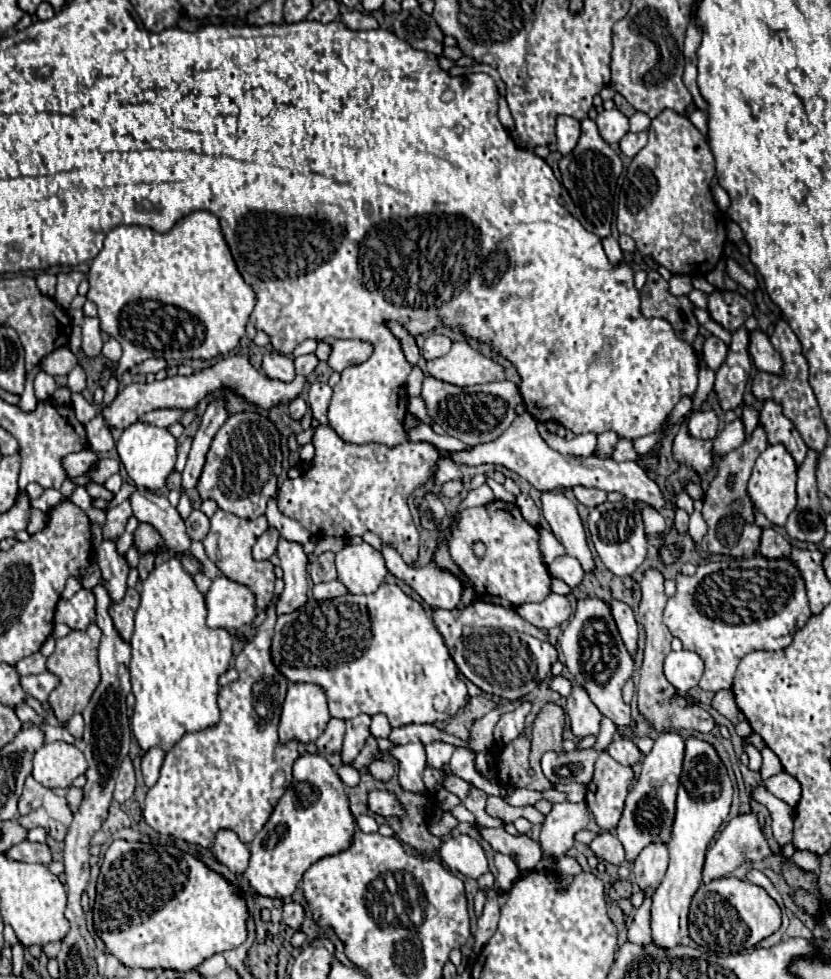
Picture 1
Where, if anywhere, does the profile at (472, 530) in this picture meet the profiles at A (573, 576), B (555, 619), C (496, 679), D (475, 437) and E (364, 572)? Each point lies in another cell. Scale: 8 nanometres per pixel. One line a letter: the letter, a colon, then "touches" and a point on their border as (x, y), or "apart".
A: touches (549, 571)
B: touches (535, 602)
C: touches (496, 604)
D: apart
E: apart

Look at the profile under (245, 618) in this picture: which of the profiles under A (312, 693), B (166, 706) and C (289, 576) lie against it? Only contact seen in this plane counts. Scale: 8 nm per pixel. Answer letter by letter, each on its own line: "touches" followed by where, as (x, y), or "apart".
A: apart
B: touches (206, 616)
C: apart

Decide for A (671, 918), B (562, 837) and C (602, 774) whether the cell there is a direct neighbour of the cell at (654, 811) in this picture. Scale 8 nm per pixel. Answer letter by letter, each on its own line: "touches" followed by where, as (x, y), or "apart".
A: touches (677, 792)
B: apart
C: touches (624, 803)

